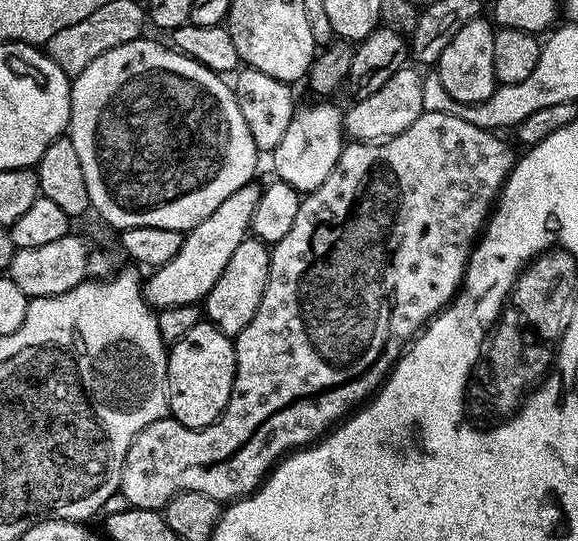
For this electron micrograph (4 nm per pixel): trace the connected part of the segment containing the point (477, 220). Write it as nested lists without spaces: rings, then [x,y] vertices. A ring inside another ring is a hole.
[[[424,111],[417,117],[417,121],[413,121],[413,125],[409,125],[409,129],[397,133],[392,139],[378,143],[348,142],[333,173],[325,177],[325,181],[317,190],[302,196],[297,209],[297,221],[293,221],[293,229],[289,229],[289,233],[285,233],[285,237],[281,237],[281,241],[270,248],[269,281],[265,285],[261,305],[257,305],[253,321],[249,321],[249,325],[245,325],[245,329],[241,329],[233,339],[235,380],[223,414],[207,427],[186,427],[170,417],[145,425],[145,429],[141,429],[141,433],[133,437],[125,453],[125,465],[121,469],[119,491],[126,497],[128,504],[157,511],[183,491],[207,494],[218,501],[242,499],[267,478],[271,468],[282,456],[314,444],[332,424],[350,415],[360,404],[370,399],[372,394],[383,386],[383,381],[394,367],[396,359],[403,354],[411,340],[426,327],[433,316],[438,315],[455,298],[459,288],[463,286],[463,275],[467,272],[471,249],[494,208],[499,192],[503,190],[504,181],[517,162],[517,151],[501,136],[503,135],[494,130],[471,125],[459,116]]]

